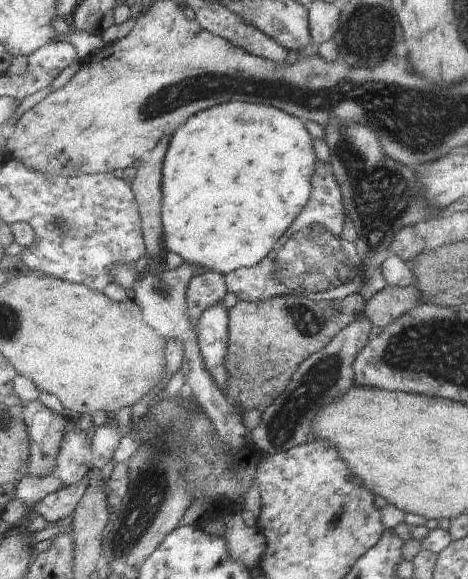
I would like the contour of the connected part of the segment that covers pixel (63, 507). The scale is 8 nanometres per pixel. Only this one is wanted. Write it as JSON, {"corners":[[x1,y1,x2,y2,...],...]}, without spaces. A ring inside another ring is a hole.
{"corners":[[91,474,81,484,47,496,38,504,35,514,42,515,50,522,61,522,64,518,69,518,71,514,75,515,81,500,89,490,89,484,91,484]]}

